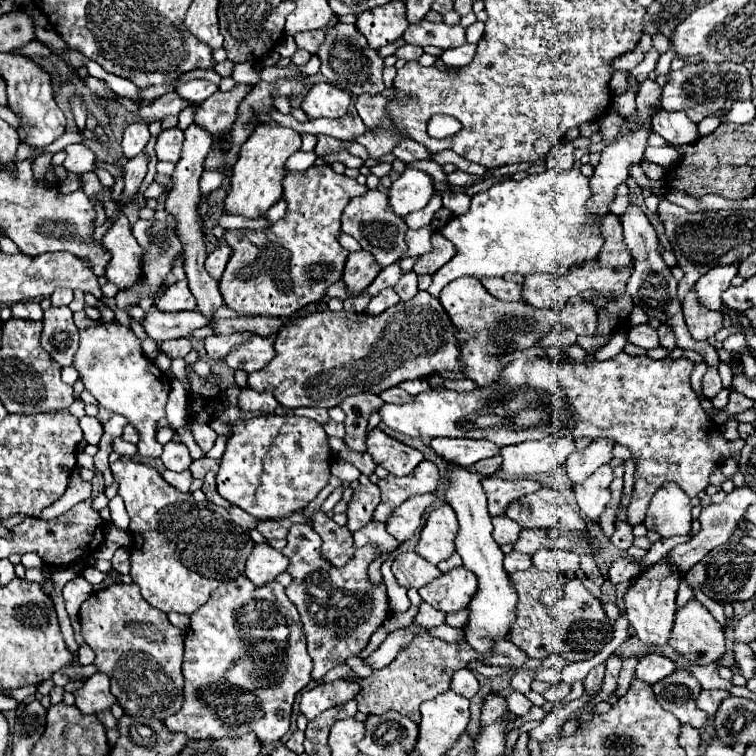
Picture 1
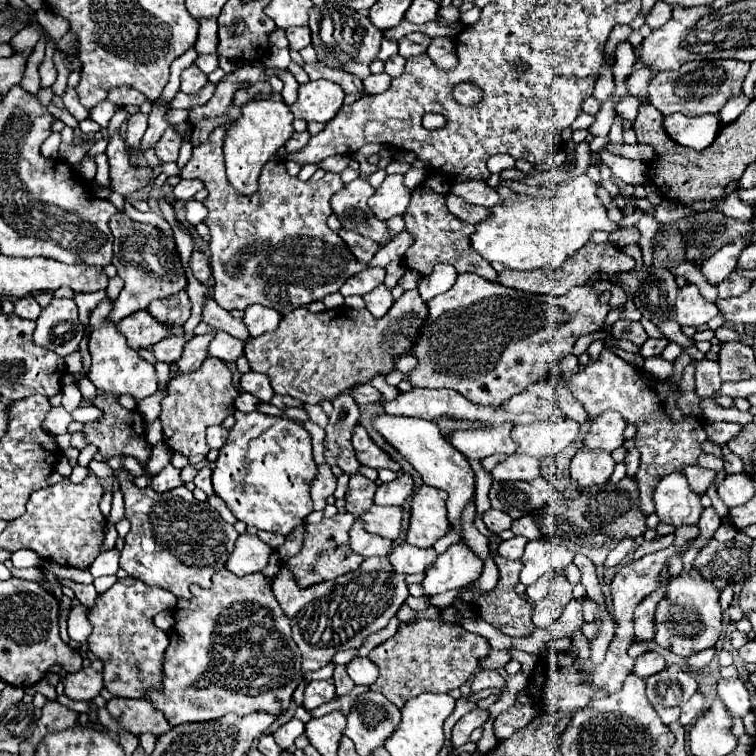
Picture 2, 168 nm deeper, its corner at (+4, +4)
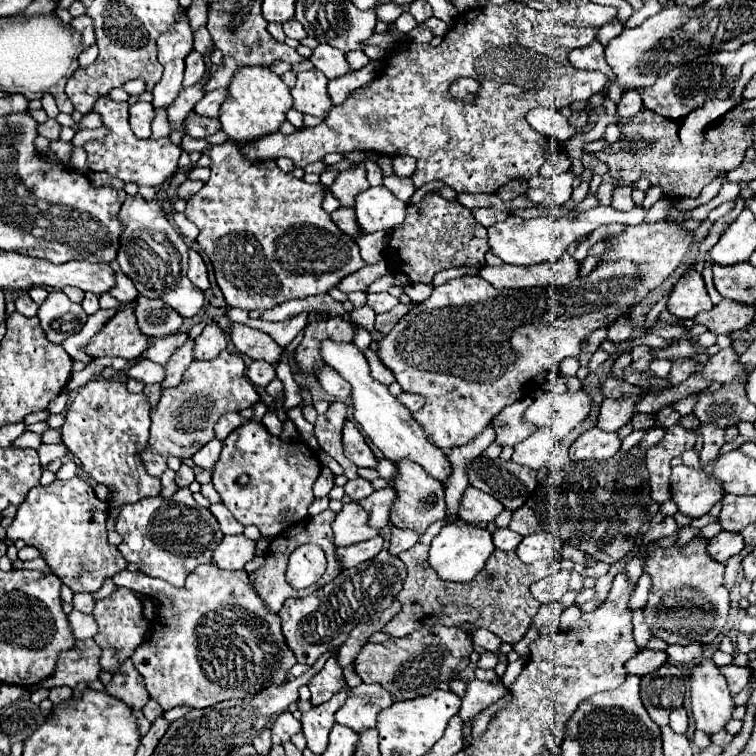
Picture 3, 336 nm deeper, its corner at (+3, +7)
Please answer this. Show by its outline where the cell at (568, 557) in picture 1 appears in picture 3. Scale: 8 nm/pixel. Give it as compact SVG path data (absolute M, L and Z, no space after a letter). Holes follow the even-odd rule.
M535 532L523 538L517 548L517 556L523 564L533 564L537 560L561 560L563 540L551 532Z

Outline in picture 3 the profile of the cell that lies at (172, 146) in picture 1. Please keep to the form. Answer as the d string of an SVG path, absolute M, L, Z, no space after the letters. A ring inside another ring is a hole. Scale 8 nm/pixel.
M103 96L95 102L93 110L101 114L103 124L109 128L109 134L103 140L89 140L85 144L89 168L93 172L107 172L123 180L125 184L133 182L137 186L159 186L167 176L177 170L181 148L173 144L167 136L159 140L138 140L129 126L128 108L127 102L113 102L109 96Z

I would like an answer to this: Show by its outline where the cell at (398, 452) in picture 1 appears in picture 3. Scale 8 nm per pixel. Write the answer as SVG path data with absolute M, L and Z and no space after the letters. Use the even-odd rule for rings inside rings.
M349 420L345 422L345 428L343 428L343 450L345 450L345 456L357 466L363 466L363 468L375 468L377 466L377 458L371 452L371 448L367 446L365 436Z

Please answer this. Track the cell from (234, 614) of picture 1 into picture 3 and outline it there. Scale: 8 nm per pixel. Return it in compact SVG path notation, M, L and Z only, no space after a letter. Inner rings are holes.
M203 564L187 576L183 588L163 584L163 580L131 570L117 572L113 576L113 582L137 590L159 604L159 616L151 620L151 634L133 652L131 660L143 676L151 698L163 710L171 710L175 706L209 708L223 700L255 696L263 688L287 682L289 670L297 664L295 654L283 640L279 616L267 612L267 606L263 604L263 600L259 600L259 594L255 594L255 586L251 584L251 574L247 570L227 572L215 568L215 564Z

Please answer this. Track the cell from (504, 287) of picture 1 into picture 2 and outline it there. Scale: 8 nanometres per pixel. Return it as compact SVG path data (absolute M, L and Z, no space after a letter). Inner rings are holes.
M428 185L416 187L412 191L410 207L404 215L404 223L406 223L406 231L414 235L414 243L408 247L408 251L402 257L402 263L408 269L414 269L422 275L430 275L436 263L448 263L448 265L454 265L458 273L470 271L488 281L496 281L496 271L492 269L492 265L486 259L482 259L482 255L478 255L470 245L470 235L476 231L474 225L456 219L448 211L446 195L432 191Z

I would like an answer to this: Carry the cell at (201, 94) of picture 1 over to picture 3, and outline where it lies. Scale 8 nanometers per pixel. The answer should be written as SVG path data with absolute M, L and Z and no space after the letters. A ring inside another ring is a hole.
M193 50L193 52L185 58L185 80L183 80L183 88L191 88L191 86L195 86L197 82L201 82L203 74L205 74L203 56Z

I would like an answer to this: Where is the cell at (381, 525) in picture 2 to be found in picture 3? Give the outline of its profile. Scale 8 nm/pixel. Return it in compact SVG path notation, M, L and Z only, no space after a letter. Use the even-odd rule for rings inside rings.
M359 502L343 504L343 510L333 522L333 536L337 546L351 546L375 536L381 536L377 528L367 526L367 512Z

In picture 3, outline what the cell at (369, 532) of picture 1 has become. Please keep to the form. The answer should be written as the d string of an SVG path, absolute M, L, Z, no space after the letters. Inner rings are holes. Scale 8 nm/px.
M377 536L377 538L371 538L371 540L359 542L359 544L351 544L347 548L339 548L337 556L341 558L345 568L353 568L353 566L357 566L357 564L361 564L365 560L371 560L381 550L383 550L383 538Z

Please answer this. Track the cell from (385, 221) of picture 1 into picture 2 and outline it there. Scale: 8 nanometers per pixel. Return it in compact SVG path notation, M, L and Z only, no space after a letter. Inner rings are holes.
M358 177L346 183L340 191L336 191L330 199L330 205L332 211L338 215L342 227L358 231L360 235L366 235L382 245L388 237L388 231L386 223L370 215L370 207L366 205L370 195L374 195L372 185L366 179Z

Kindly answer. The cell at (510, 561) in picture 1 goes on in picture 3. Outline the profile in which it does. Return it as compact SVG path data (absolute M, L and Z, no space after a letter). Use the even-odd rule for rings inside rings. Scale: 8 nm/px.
M499 528L495 534L493 534L493 544L495 548L499 550L515 550L519 544L521 544L523 536L511 532L509 528Z

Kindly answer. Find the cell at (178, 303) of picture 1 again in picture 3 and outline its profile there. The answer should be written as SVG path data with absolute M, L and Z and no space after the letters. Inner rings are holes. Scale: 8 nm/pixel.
M143 296L137 298L135 314L141 332L149 338L163 338L167 334L175 334L185 320L173 308L167 308L163 300L149 300Z

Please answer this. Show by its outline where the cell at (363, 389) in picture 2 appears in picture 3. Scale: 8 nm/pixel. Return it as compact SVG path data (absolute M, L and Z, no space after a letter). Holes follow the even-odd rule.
M321 368L319 376L317 376L319 384L323 386L323 390L335 398L349 398L351 396L351 386L333 370L333 368Z

